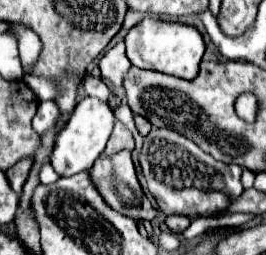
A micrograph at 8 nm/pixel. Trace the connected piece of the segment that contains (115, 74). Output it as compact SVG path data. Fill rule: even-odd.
M117 43L115 47L111 47L111 49L103 55L103 59L99 61L101 75L107 77L107 79L113 83L115 91L117 91L117 95L111 93L111 99L109 99L109 105L111 105L111 107L115 107L115 105L119 105L119 103L125 103L123 89L121 89L121 79L123 79L123 75L129 71L129 67L131 67L131 63L129 63L129 59L127 59L127 55L125 55L125 43Z

